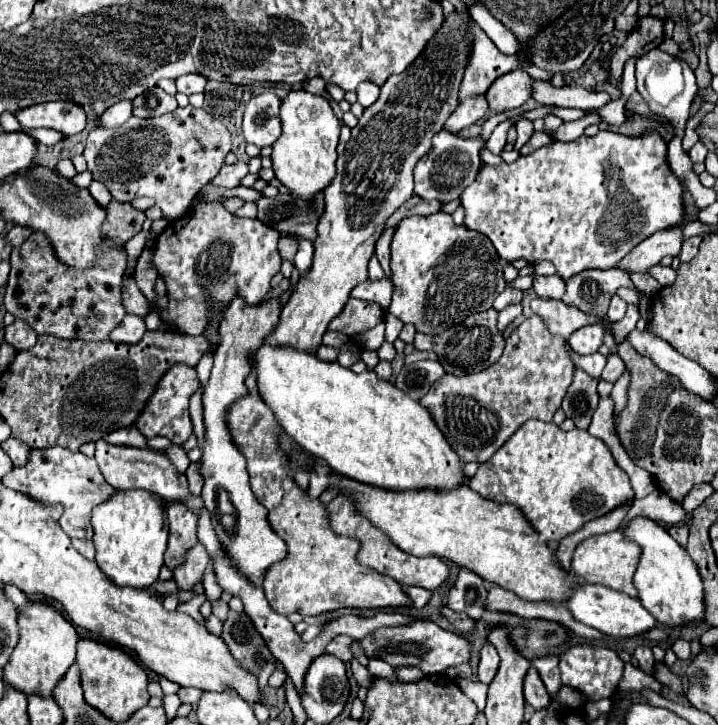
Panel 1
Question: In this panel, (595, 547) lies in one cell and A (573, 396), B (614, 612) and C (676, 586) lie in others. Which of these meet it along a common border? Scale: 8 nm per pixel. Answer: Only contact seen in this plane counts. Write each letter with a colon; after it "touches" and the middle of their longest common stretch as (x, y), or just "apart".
A: apart
B: touches (610, 588)
C: touches (638, 559)

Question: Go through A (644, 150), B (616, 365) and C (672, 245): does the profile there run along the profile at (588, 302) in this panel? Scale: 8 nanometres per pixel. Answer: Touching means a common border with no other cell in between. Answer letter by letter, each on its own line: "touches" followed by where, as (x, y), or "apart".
A: touches (591, 269)
B: apart
C: touches (623, 269)

